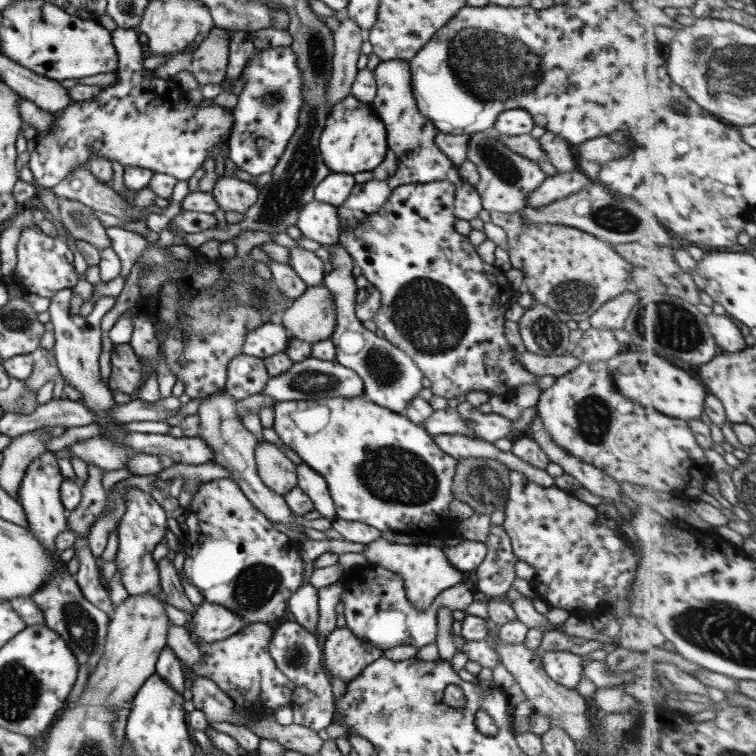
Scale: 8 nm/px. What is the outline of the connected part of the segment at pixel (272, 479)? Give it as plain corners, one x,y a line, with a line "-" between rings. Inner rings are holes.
267,441
257,444
255,462
259,478
272,491
284,496
297,487
297,465
278,446

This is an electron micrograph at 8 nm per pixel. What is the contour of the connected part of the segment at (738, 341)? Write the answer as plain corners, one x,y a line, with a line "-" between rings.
716,313
708,315
708,322
712,328
712,334
716,336
719,346
724,351
742,352
746,350
746,336
740,330
740,326
732,320
730,314
718,316

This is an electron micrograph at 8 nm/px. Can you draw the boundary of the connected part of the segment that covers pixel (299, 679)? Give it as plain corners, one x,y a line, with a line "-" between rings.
296,621
276,623
268,648
278,670
296,684
289,705
293,711
293,722
316,732
324,730
333,721
335,697
332,694
330,676
323,665
323,652
318,646
316,635

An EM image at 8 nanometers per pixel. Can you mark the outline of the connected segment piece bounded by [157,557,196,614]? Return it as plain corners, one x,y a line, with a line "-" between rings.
162,557
160,561
157,561
157,566
160,572
161,587
162,591
164,591
165,602
184,611
185,614
194,614
196,606
188,600
174,563
170,562
168,557

